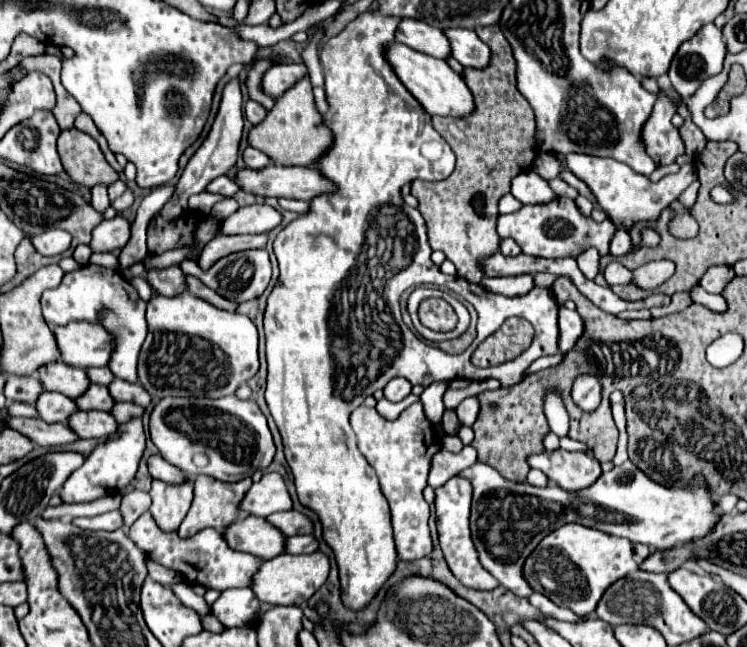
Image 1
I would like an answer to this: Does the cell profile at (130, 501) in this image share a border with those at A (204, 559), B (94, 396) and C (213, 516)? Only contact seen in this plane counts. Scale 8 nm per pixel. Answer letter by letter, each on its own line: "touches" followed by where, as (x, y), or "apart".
A: touches (137, 518)
B: apart
C: apart

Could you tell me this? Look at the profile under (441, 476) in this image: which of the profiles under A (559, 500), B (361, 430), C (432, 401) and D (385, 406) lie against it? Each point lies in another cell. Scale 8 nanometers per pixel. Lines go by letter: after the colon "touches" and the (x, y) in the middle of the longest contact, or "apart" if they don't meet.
A: touches (468, 466)
B: touches (430, 466)
C: apart
D: apart

